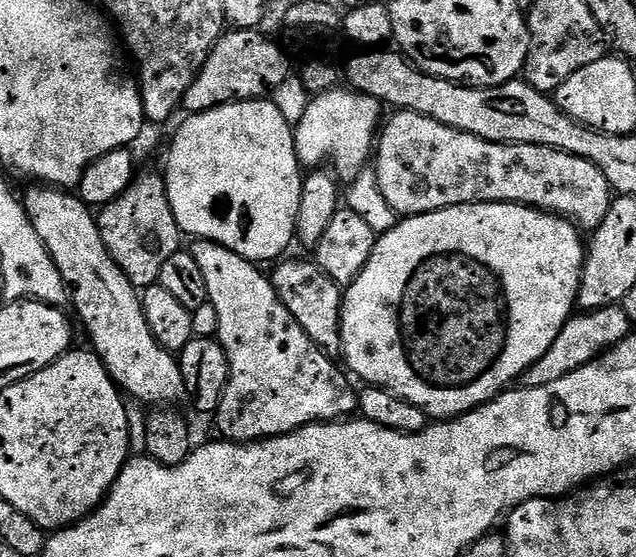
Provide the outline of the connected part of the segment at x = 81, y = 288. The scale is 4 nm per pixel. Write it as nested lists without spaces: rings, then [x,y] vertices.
[[[29,186],[23,192],[25,213],[29,215],[35,234],[51,254],[59,274],[68,285],[67,292],[77,303],[81,320],[89,330],[92,351],[105,364],[109,377],[121,389],[129,392],[145,406],[171,406],[185,396],[185,383],[178,357],[167,351],[151,334],[143,314],[141,292],[123,274],[111,258],[97,225],[94,209],[69,190],[52,186]]]

